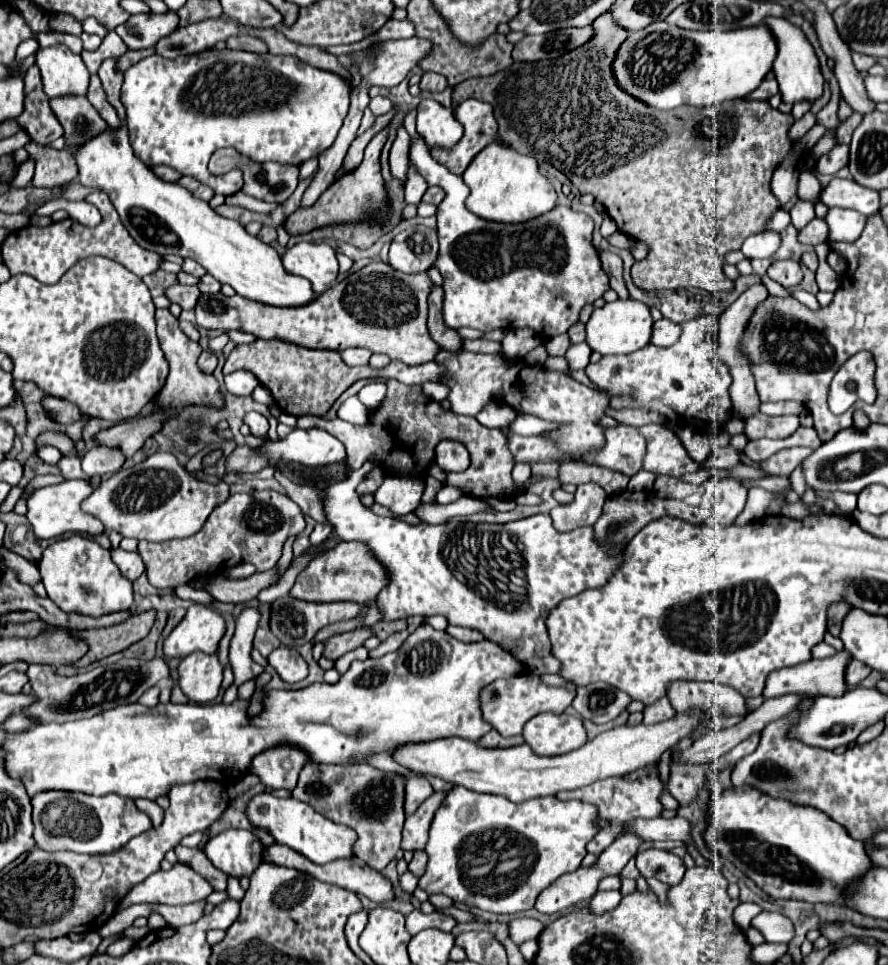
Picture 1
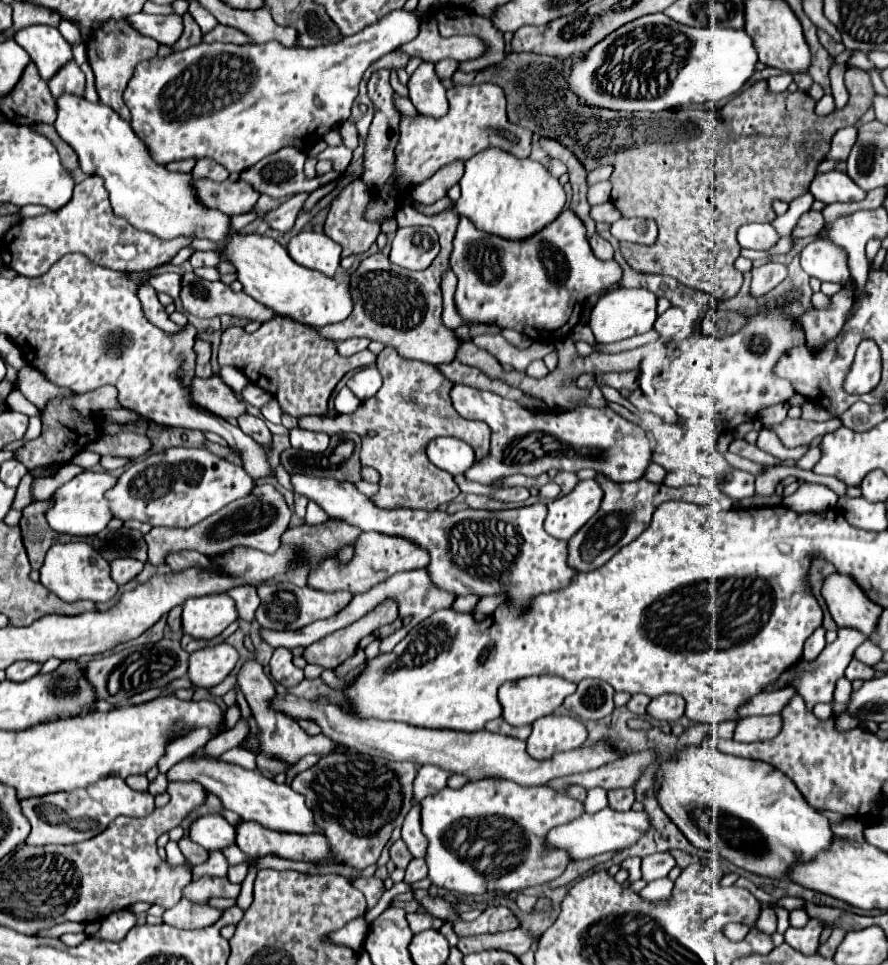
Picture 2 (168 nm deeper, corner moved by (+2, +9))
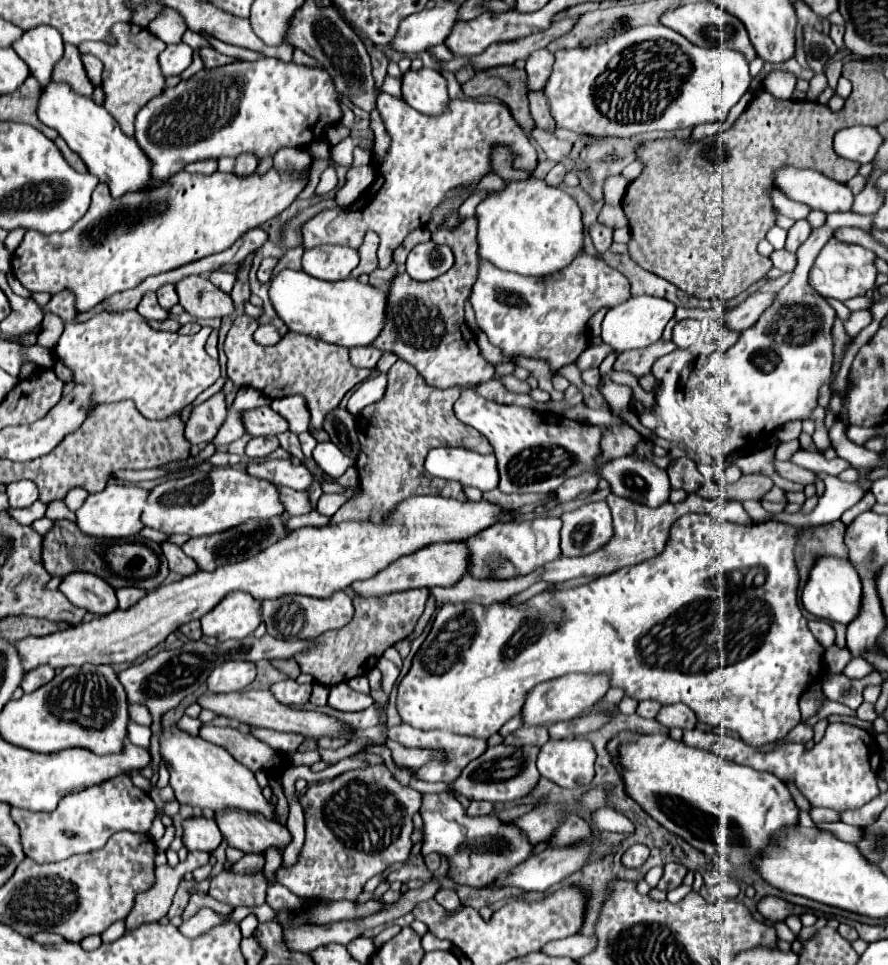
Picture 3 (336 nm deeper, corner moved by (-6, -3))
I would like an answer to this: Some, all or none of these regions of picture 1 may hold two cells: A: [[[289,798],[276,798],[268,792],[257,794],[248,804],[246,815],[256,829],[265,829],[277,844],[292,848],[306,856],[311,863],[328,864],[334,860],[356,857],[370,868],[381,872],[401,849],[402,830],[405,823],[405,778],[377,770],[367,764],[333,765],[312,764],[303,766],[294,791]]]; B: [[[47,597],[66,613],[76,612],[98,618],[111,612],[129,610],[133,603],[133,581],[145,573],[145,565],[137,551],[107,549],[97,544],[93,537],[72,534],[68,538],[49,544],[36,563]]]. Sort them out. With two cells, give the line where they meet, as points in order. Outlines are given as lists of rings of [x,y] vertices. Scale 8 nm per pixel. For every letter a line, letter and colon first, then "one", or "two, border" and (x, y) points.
A: two, border (291, 797), (311, 805), (329, 819), (349, 826), (356, 835), (353, 847), (354, 856)
B: two, border (111, 550), (111, 559), (118, 570), (132, 581)

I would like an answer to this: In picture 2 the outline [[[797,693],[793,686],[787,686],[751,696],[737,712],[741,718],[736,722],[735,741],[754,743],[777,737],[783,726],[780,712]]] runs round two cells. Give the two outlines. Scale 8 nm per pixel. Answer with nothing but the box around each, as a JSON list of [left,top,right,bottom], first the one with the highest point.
[[737,686,797,717],[734,714,782,743]]

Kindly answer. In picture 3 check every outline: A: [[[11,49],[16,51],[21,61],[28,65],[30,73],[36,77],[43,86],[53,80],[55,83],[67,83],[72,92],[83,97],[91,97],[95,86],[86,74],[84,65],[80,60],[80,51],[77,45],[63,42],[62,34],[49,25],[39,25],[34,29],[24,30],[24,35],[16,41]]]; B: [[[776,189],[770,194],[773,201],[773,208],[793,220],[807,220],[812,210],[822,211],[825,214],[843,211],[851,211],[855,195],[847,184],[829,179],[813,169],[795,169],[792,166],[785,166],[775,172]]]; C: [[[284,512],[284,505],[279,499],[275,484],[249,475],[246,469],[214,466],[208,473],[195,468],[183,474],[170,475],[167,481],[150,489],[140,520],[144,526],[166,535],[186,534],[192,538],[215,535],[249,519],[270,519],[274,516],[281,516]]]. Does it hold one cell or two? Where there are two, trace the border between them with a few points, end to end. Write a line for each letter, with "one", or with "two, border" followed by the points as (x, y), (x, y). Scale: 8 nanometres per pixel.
A: two, border (65, 42), (63, 54), (53, 67), (52, 79)
B: two, border (776, 189), (786, 197), (797, 202), (803, 202), (813, 209)
C: one

